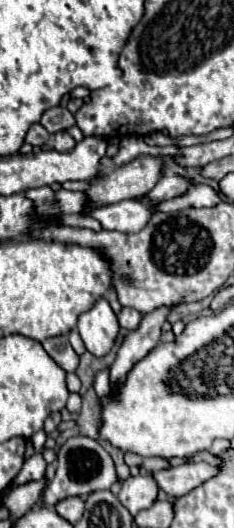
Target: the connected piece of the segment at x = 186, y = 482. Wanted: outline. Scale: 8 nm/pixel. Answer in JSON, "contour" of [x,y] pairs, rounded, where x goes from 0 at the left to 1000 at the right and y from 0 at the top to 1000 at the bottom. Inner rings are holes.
{"contour":[[[842,875],[842,879],[774,879],[679,894],[645,894],[645,902],[722,943],[765,943],[816,932],[833,920],[850,920],[850,913],[876,913],[885,905],[902,905],[919,890],[927,886],[885,875]]]}

